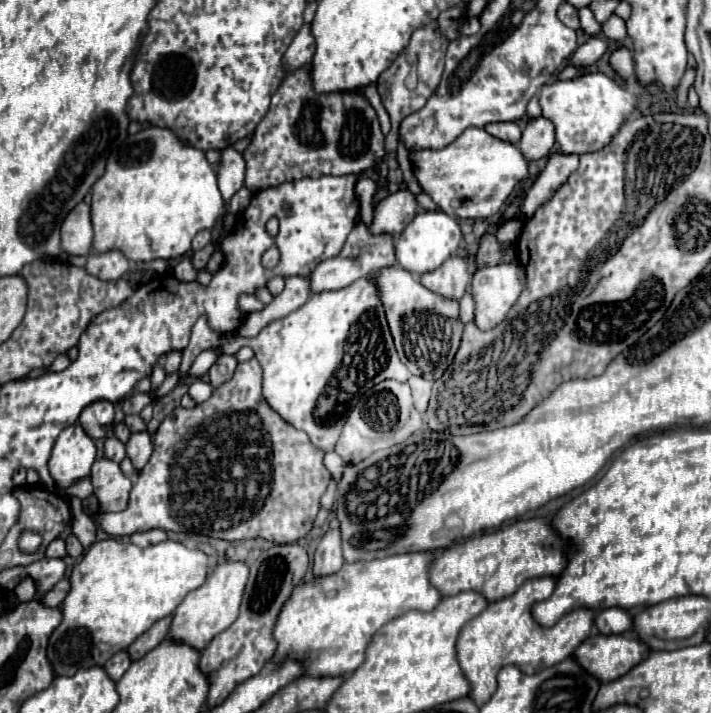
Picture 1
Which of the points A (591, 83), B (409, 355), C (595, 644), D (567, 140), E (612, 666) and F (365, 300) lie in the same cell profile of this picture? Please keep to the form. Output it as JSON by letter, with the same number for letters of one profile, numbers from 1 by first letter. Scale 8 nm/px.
{"A":1,"B":2,"C":3,"D":1,"E":3,"F":4}

